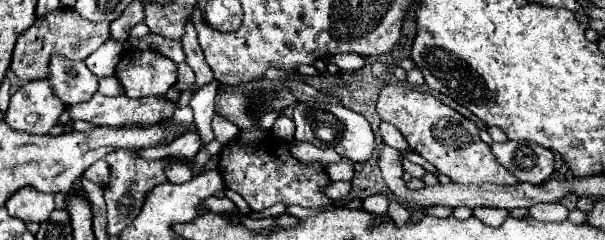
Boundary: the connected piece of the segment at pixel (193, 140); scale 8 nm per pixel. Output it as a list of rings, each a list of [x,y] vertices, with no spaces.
[[[183,134],[179,136],[179,140],[171,142],[171,144],[161,144],[155,148],[147,148],[147,150],[137,150],[135,156],[143,158],[143,160],[161,160],[167,156],[195,156],[201,150],[201,140],[197,134]]]

